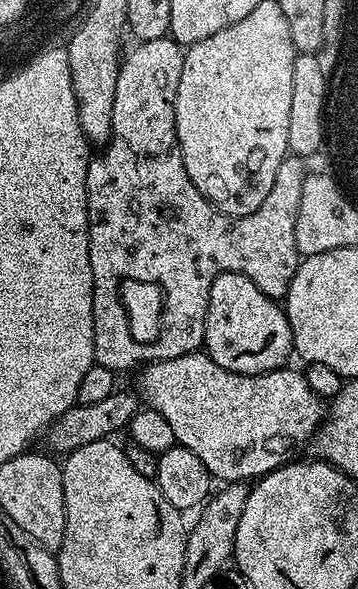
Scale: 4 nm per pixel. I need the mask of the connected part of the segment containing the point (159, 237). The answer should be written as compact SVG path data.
M172 37L157 39L156 41L141 41L125 52L122 68L116 77L116 98L112 101L112 133L110 140L101 148L102 151L93 156L86 174L86 208L88 209L88 225L90 226L90 240L88 253L92 261L92 281L94 282L94 296L92 297L92 313L94 314L94 358L97 363L112 369L115 373L141 368L147 363L175 359L199 350L204 343L204 329L206 328L206 314L208 313L208 297L212 289L212 281L217 275L224 273L240 273L248 277L260 293L264 293L271 301L285 300L288 285L292 285L292 277L296 273L300 256L296 249L296 213L300 213L300 193L304 190L304 181L308 174L303 160L290 153L284 161L280 161L280 169L276 169L276 181L272 181L272 190L268 197L264 197L264 205L247 215L226 215L218 210L213 203L209 203L192 185L188 177L188 169L184 169L184 161L180 157L178 138L176 137L176 89L180 89L180 73L184 69L186 51L183 44L177 43Z

